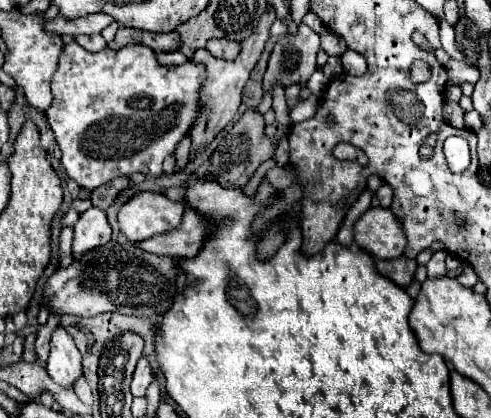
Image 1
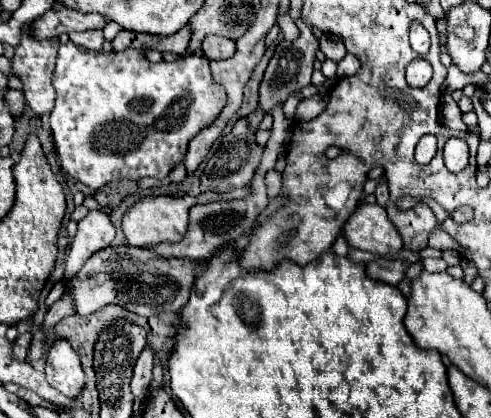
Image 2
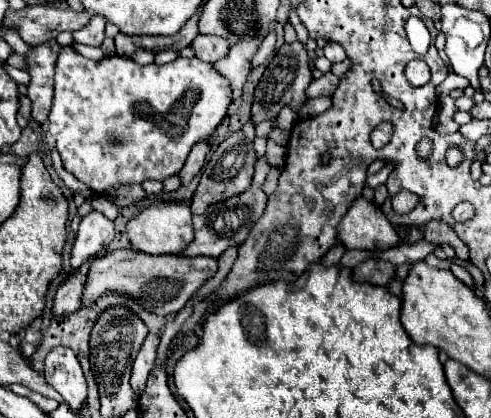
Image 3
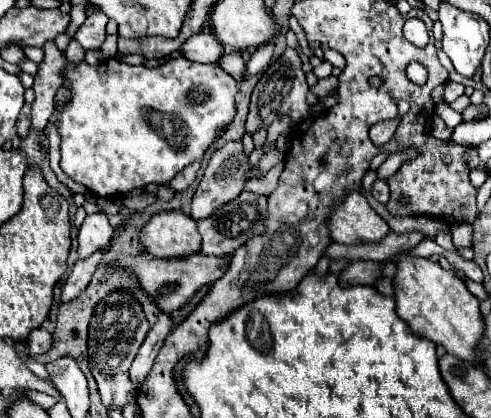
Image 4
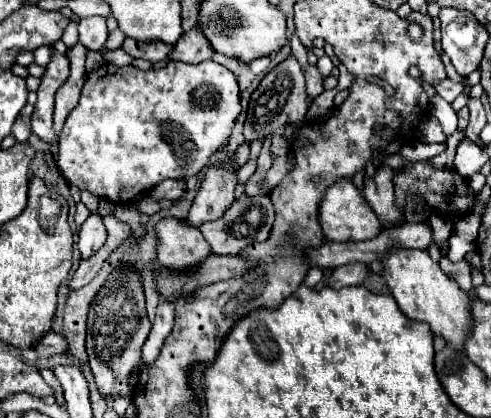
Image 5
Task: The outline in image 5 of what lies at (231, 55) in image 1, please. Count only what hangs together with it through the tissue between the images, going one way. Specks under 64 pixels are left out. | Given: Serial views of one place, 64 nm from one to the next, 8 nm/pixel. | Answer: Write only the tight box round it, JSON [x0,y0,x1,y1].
[168,28,214,64]

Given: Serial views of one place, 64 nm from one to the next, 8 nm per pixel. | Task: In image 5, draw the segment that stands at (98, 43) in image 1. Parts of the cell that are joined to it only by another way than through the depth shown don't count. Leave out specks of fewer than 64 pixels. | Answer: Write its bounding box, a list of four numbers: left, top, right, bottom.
[78,16,108,50]

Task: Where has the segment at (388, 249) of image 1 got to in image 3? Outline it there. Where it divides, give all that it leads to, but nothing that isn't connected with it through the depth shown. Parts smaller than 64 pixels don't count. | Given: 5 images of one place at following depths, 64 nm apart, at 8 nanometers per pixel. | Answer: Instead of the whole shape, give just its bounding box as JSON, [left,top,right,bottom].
[338,196,400,250]

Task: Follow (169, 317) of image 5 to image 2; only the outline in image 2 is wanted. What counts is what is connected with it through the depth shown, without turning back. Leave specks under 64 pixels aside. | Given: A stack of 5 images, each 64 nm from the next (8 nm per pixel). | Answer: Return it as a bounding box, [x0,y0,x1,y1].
[132,346,154,398]

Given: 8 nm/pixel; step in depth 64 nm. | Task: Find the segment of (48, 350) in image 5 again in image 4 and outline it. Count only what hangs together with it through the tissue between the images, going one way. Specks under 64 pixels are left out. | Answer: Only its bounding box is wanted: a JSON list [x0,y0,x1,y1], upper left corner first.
[28,328,54,356]

